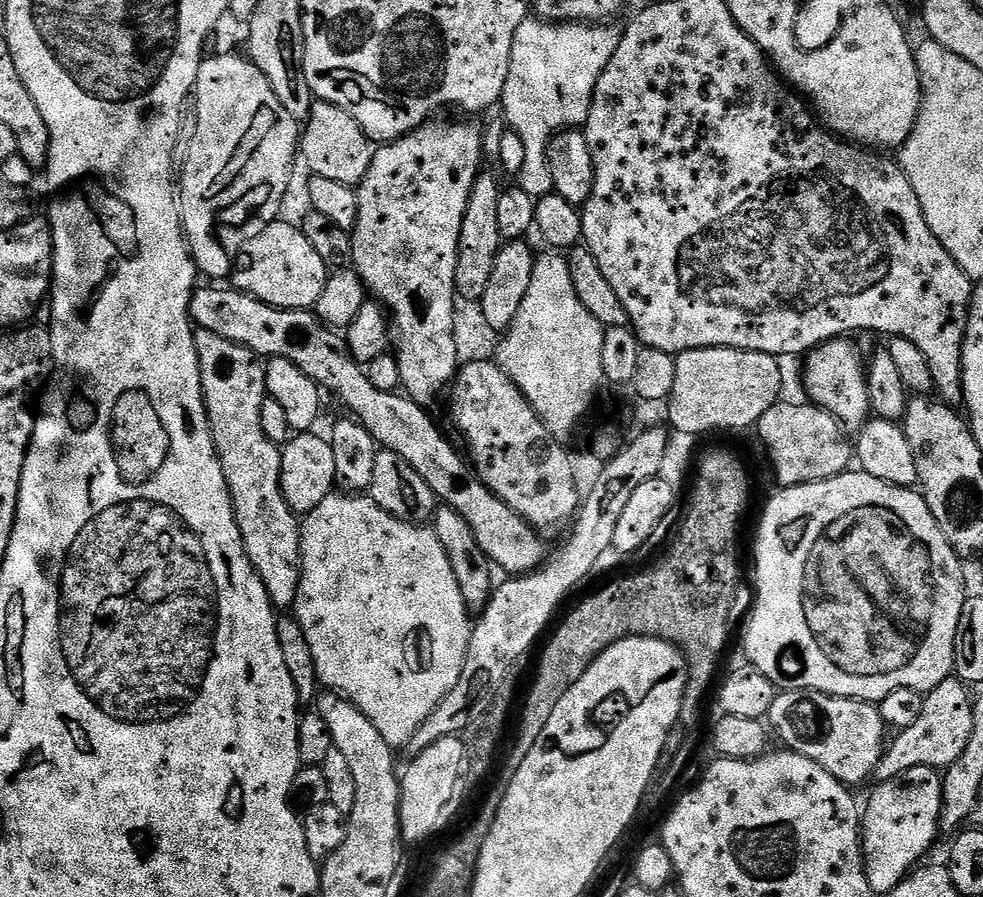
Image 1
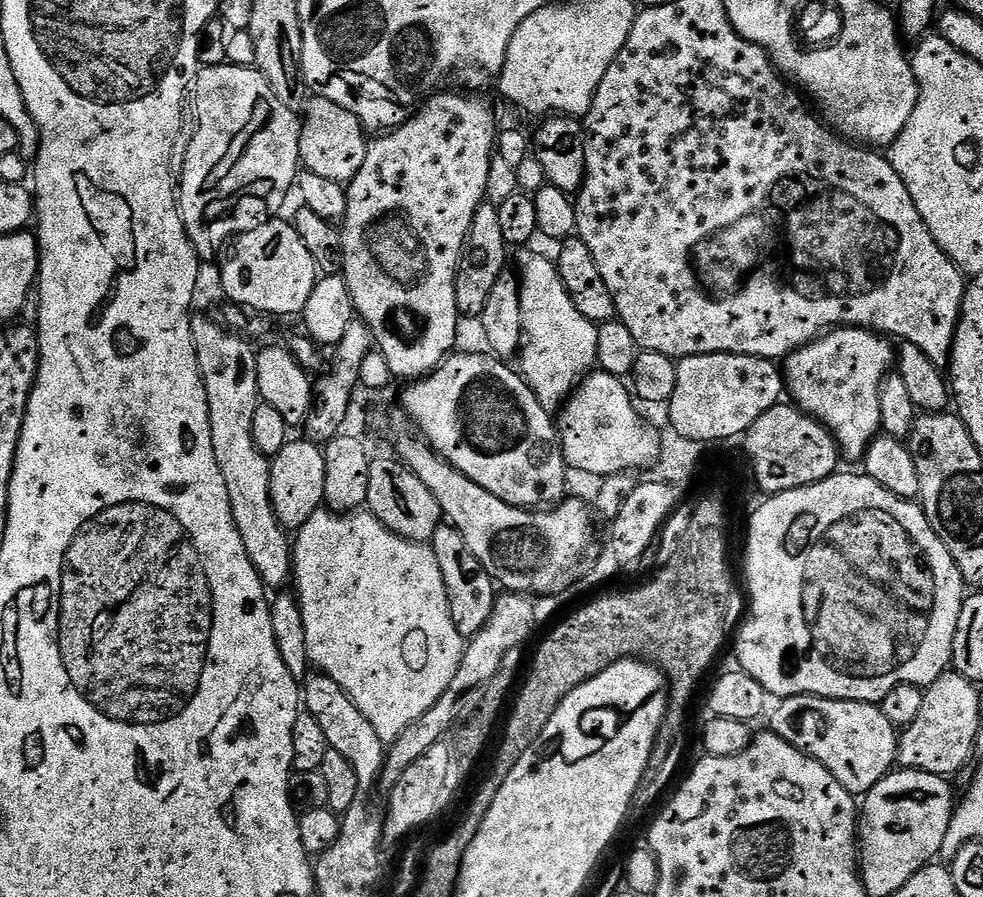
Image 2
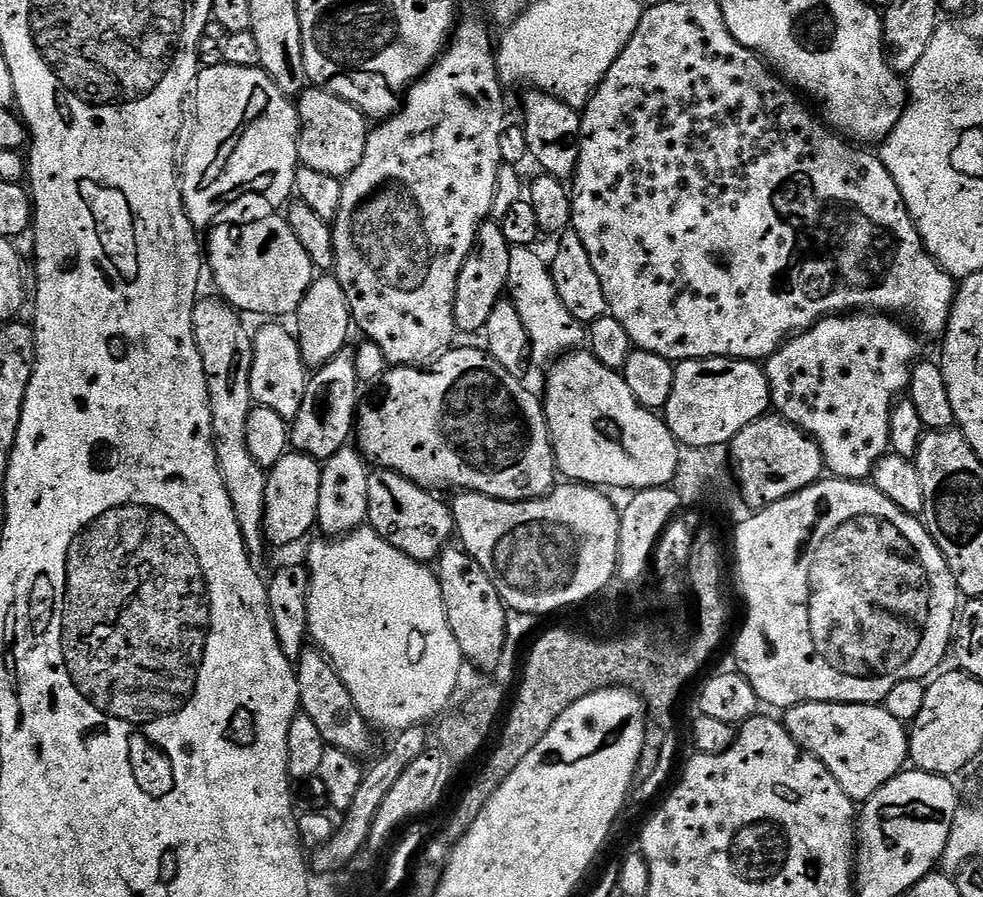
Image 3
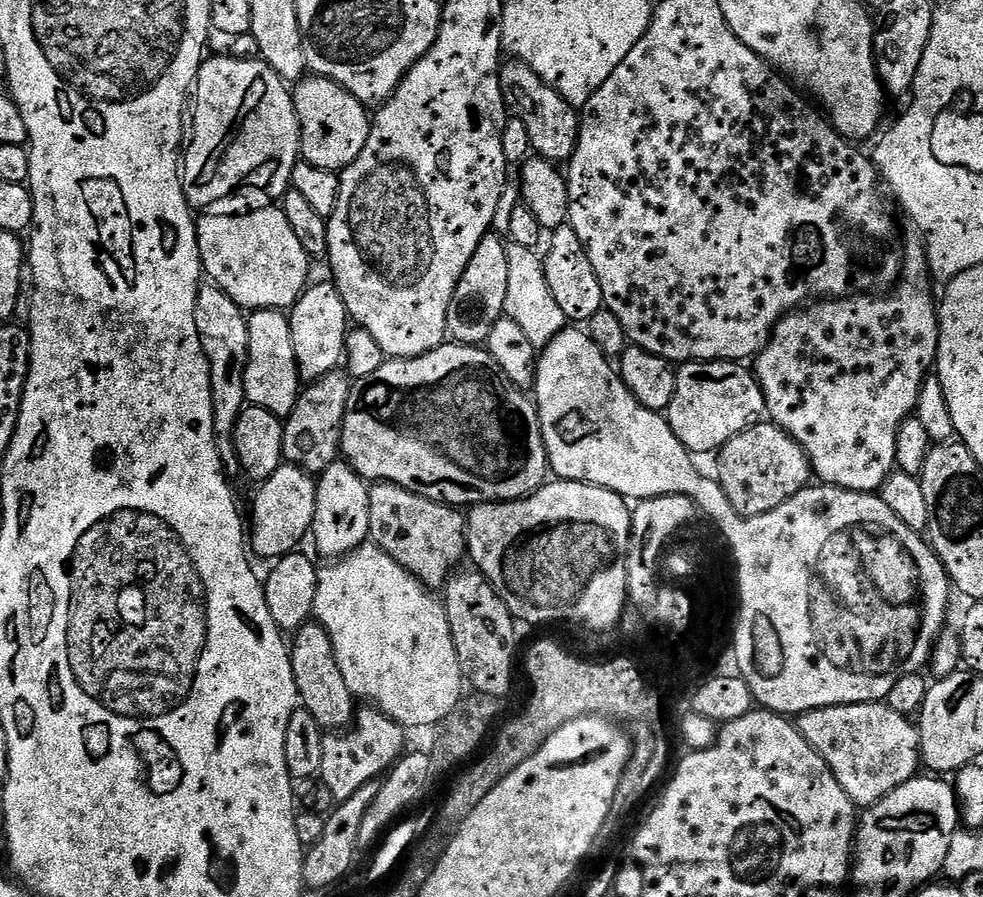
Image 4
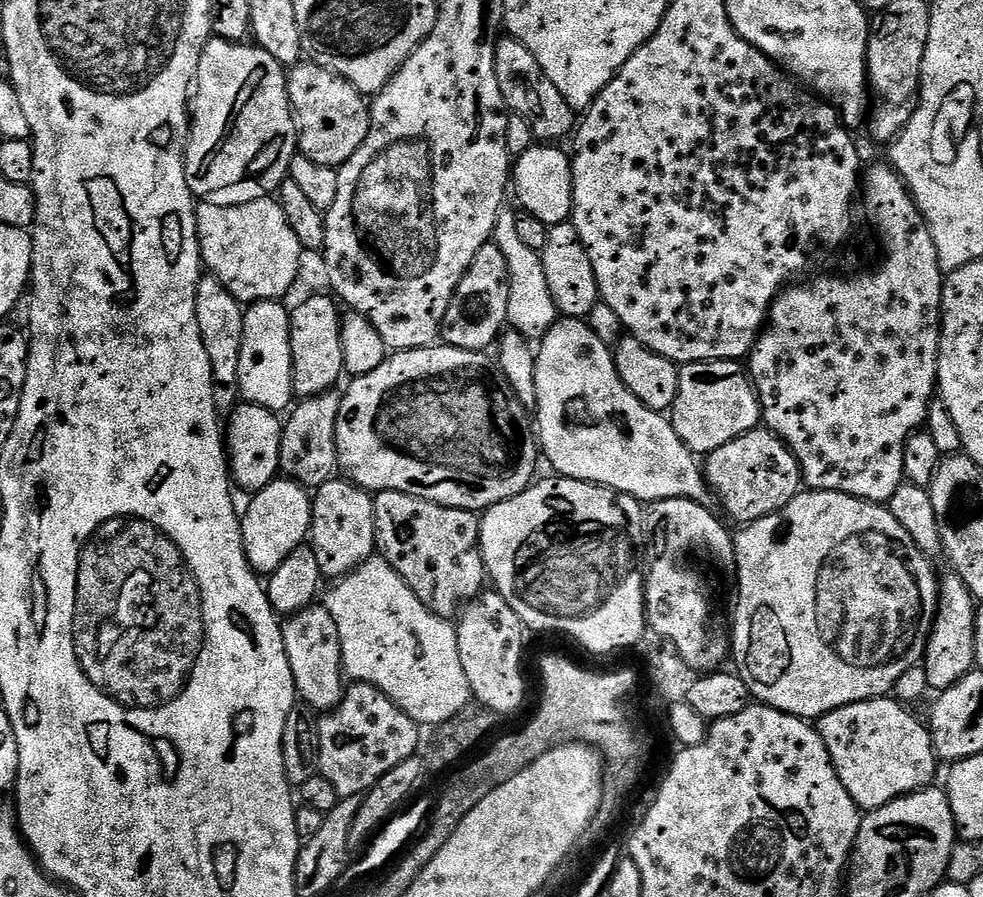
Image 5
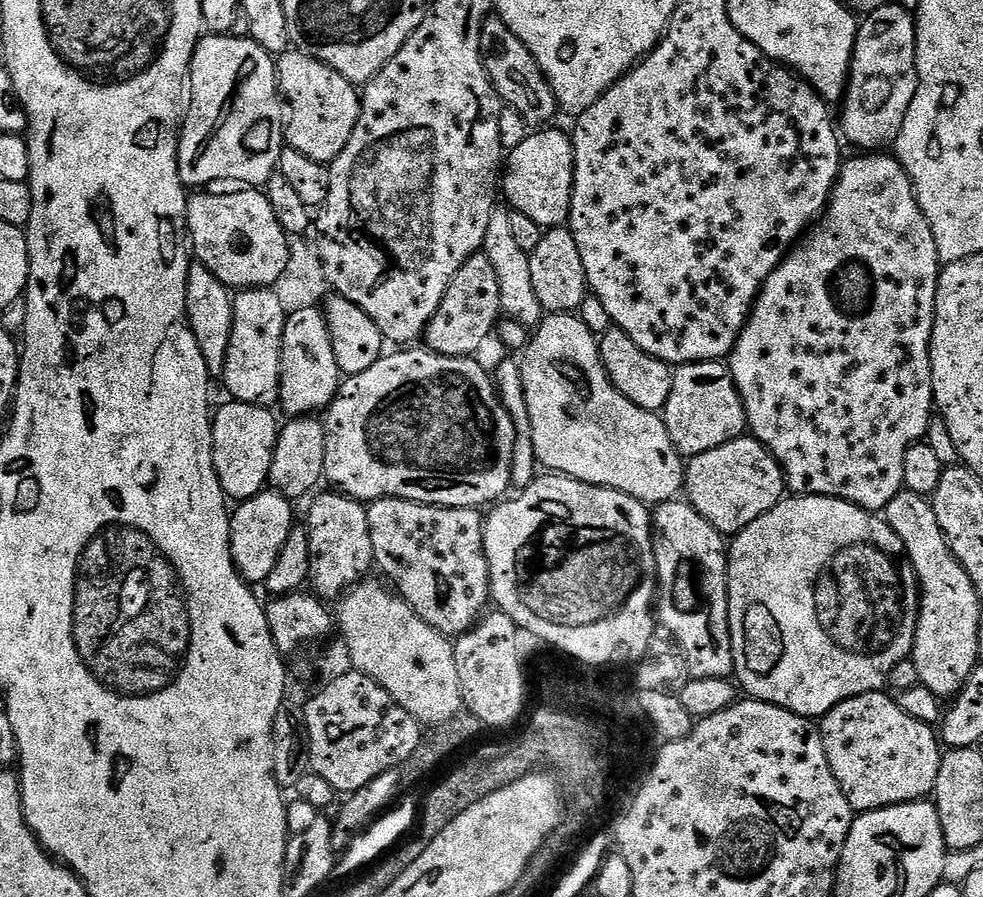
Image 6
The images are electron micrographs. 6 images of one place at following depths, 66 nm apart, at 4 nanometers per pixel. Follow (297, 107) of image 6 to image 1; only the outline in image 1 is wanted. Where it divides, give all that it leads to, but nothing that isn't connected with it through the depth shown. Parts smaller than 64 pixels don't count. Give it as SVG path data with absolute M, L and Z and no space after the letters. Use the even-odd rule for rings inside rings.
M313 103L312 112L302 128L302 160L308 163L307 171L311 175L331 178L343 184L359 185L366 170L372 165L373 151L368 136L358 126L358 122L346 114L346 110L333 104Z

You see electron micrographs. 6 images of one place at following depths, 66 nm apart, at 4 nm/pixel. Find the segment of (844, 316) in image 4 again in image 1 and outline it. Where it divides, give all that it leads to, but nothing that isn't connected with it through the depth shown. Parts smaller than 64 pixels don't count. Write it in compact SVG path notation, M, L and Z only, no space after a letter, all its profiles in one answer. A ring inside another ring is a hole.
M848 338L827 340L825 344L820 344L807 353L806 359L803 361L804 384L811 403L817 404L822 410L826 410L830 414L834 414L834 418L838 418L838 422L843 424L849 433L856 434L872 416L872 407L870 406L866 360L865 357L860 357L859 350L850 341L851 339Z

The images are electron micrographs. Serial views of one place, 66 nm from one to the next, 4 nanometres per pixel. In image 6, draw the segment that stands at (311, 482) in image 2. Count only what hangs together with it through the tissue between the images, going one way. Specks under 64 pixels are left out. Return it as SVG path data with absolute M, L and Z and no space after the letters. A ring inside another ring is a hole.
M265 490L254 498L237 503L231 513L230 550L240 576L252 586L263 585L270 578L282 550L292 539L293 501L281 492Z

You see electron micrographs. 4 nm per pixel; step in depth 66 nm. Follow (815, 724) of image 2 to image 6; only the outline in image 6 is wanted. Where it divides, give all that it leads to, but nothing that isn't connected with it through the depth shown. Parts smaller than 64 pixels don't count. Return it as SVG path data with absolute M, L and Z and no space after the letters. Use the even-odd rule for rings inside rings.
M884 690L867 692L844 700L831 708L818 724L830 770L857 813L888 808L891 804L913 804L915 800L931 797L938 782L942 744L937 729L904 713L897 701L886 693Z

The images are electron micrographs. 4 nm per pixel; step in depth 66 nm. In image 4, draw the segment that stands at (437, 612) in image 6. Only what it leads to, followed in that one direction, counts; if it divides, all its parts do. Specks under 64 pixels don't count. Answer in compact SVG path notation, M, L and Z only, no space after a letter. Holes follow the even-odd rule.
M373 483L370 494L370 530L371 543L377 544L398 566L402 566L416 580L429 590L443 589L448 577L461 567L460 559L466 556L466 516L450 504L439 504L430 498L422 498L397 484Z

